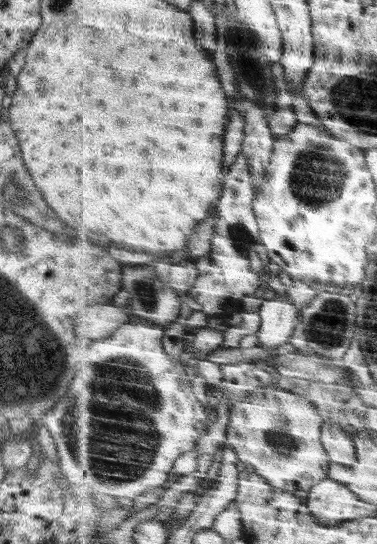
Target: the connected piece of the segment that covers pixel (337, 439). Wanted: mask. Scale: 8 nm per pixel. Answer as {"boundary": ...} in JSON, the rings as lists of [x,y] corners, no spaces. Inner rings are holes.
{"boundary":[[[324,425],[324,445],[330,457],[342,465],[358,463],[358,451],[354,439],[337,425]]]}

